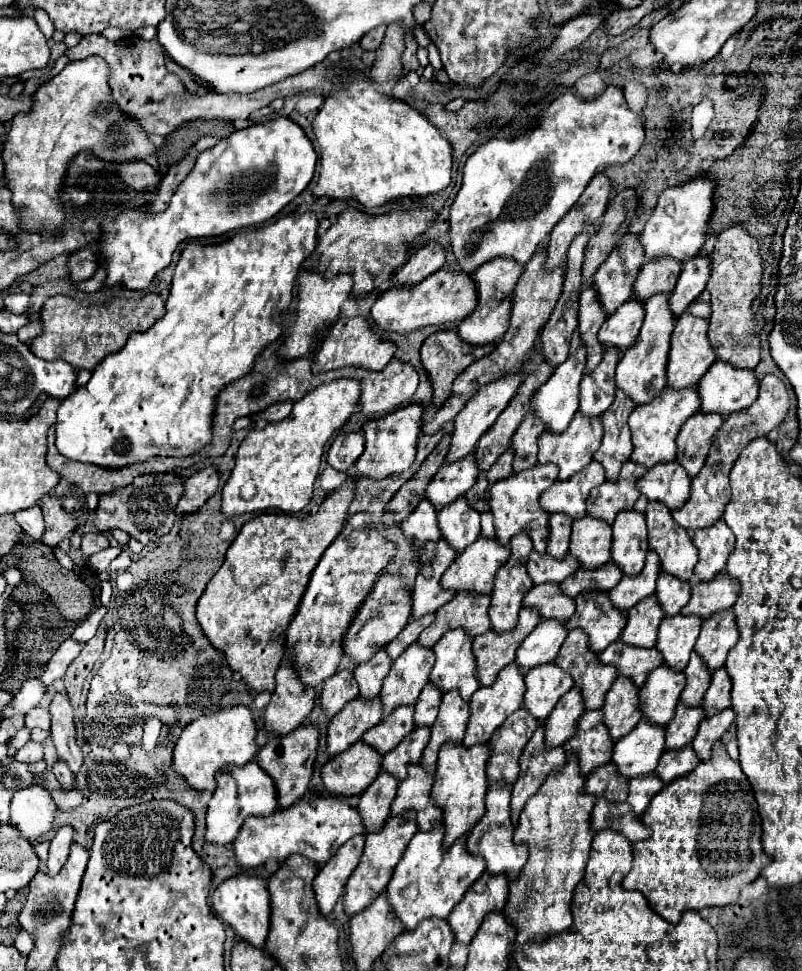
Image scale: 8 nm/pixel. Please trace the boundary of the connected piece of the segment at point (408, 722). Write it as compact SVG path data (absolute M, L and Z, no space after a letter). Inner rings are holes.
M413 705L411 707L397 707L379 725L365 731L363 741L383 755L383 753L395 749L395 745L401 743L401 739L405 735L409 735L413 729L415 729L415 725L413 725Z

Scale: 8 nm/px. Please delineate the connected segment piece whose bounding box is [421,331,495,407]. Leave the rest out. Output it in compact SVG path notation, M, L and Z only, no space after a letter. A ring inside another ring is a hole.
M437 331L429 335L421 347L421 361L433 383L435 407L441 407L449 397L455 377L493 349L495 343L489 345L489 349L473 349L473 345L465 345L455 331Z

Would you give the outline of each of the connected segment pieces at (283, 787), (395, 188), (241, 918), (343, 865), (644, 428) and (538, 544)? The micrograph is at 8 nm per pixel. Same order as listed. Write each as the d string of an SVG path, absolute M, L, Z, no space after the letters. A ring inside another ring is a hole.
M307 725L307 727L297 727L293 733L281 735L259 749L257 761L273 777L277 785L279 809L291 807L307 791L311 775L313 775L313 763L317 757L317 745L319 745L319 729L315 725Z
M353 73L351 79L349 79L349 87L347 89L341 89L341 91L331 91L323 103L323 107L319 109L317 117L313 119L313 131L315 131L315 137L319 141L319 147L321 147L321 169L319 169L319 181L317 181L317 187L311 189L311 193L315 197L329 197L329 199L355 199L359 201L361 205L365 207L383 207L387 203L393 203L397 201L399 197L425 197L425 195L431 195L431 193L439 193L443 191L449 183L451 183L451 143L439 133L439 129L435 125L431 125L417 109L413 109L411 105L407 105L405 101L397 101L393 97L387 97L387 95L381 95L375 91L375 83L367 77L363 77L361 73Z
M241 873L241 875L225 879L213 891L211 903L213 903L213 909L215 909L217 917L221 921L225 921L227 925L231 925L233 931L241 939L249 941L255 947L263 947L263 943L267 939L267 933L269 933L269 917L271 917L271 899L269 899L267 883L265 883L263 877Z
M365 835L353 837L353 841L347 841L337 851L337 857L333 857L329 865L323 865L319 869L313 881L313 889L315 889L315 897L317 897L317 903L323 915L329 915L337 899L343 895L343 887L359 863L363 845L365 845Z
M665 387L651 403L645 405L637 405L631 415L629 415L629 427L631 427L631 439L633 439L633 453L631 453L631 461L633 463L641 463L647 469L651 469L657 463L669 463L675 461L675 453L677 453L677 433L681 429L681 425L699 411L701 399L697 397L697 389L689 387L689 389L671 389Z
M535 465L533 469L525 469L523 473L511 473L509 477L497 481L497 485L493 485L491 489L491 513L495 517L495 539L501 545L507 545L509 539L519 533L519 531L527 531L535 551L537 553L545 553L547 549L547 537L549 537L549 513L545 513L545 509L541 509L539 505L539 497L541 493L551 487L557 479L557 467L555 465Z

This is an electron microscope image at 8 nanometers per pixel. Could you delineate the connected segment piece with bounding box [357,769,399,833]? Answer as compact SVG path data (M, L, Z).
M381 769L377 779L361 795L357 811L363 817L363 825L365 825L367 833L379 831L383 827L383 823L387 821L387 817L391 815L389 809L395 799L397 785L399 785L397 777L393 777L393 773L387 773L385 769Z

